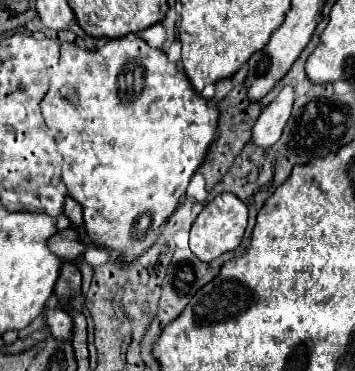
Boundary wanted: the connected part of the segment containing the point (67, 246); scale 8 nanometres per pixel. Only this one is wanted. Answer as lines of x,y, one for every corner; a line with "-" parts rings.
62,229
58,233
54,233
50,239
48,239
48,249
60,257
62,261
76,261
78,255
82,255
88,247
82,245
78,241
78,235
74,229

